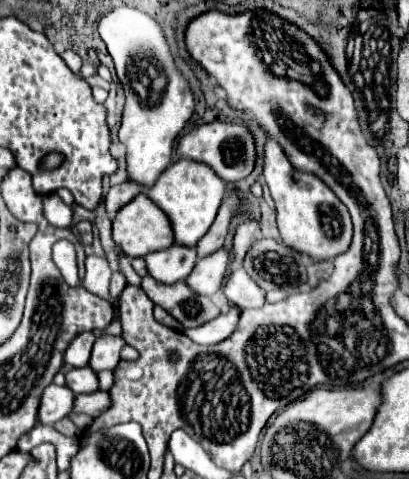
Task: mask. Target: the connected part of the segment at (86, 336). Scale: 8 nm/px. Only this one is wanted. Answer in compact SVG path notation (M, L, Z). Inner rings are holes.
M82 332L78 334L72 344L68 346L66 354L64 354L64 362L74 366L74 368L80 368L80 366L86 366L88 360L90 360L90 352L92 352L92 344L94 344L96 336L92 332Z

